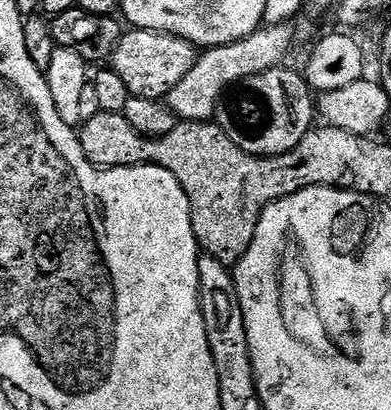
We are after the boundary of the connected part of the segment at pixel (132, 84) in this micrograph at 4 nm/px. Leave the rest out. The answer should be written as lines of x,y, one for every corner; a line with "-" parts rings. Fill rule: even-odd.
128,28
123,31
110,59
110,68
122,76
126,88
134,96
167,99
168,94
190,72
198,57
197,47
173,34
163,34
157,30
137,30

